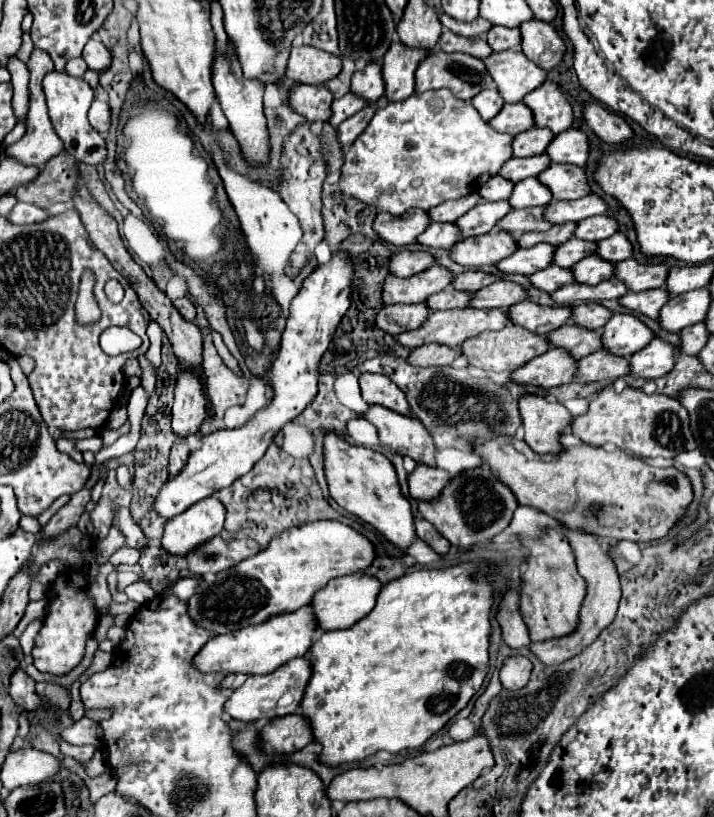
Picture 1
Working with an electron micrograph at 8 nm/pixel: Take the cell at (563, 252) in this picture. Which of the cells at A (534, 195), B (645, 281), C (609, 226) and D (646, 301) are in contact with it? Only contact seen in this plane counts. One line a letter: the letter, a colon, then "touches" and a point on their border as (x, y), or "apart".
A: apart
B: apart
C: touches (584, 239)
D: apart

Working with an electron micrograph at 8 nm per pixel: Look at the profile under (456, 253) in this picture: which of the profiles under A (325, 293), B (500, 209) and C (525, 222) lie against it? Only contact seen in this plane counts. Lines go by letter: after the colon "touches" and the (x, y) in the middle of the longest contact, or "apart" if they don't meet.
A: apart
B: touches (477, 235)
C: touches (505, 231)

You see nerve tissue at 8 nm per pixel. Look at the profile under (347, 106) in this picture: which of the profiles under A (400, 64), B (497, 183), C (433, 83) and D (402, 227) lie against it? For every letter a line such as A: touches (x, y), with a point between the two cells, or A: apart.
A: apart
B: apart
C: apart
D: apart

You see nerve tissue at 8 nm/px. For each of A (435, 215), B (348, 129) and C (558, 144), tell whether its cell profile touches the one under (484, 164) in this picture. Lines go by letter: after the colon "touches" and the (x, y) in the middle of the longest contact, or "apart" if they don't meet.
A: touches (450, 199)
B: touches (363, 130)
C: apart

